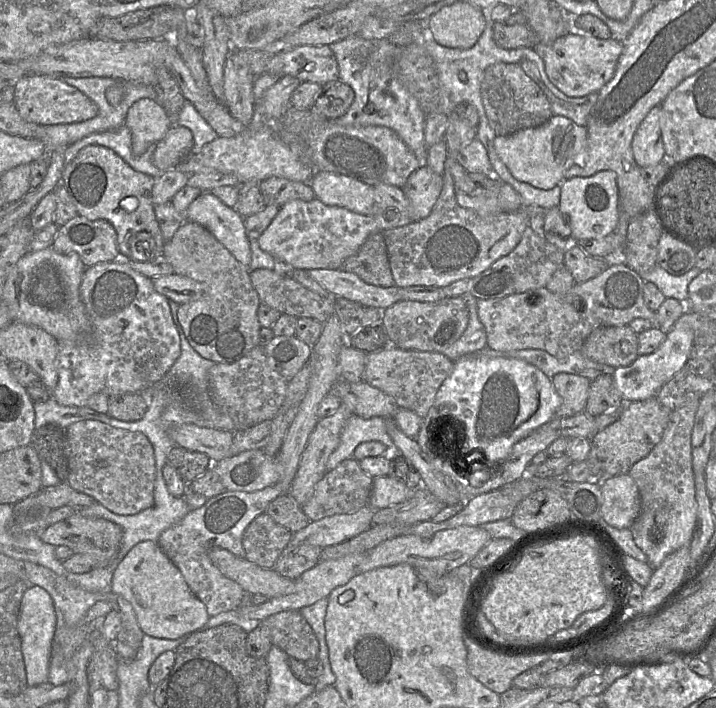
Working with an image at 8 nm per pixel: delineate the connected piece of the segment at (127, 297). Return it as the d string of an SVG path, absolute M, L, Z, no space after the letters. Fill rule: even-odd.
M126 260L99 262L86 267L80 284L80 297L93 328L93 340L86 344L57 341L58 383L51 392L52 398L62 406L84 407L96 393L109 396L140 393L165 377L181 354L180 338L169 299L155 290L151 278L133 270Z

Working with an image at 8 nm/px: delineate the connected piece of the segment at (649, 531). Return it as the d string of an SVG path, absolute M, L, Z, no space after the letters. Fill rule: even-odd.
M694 399L689 404L685 404L684 406L672 411L670 414L668 425L662 435L660 442L650 451L650 453L646 457L644 457L637 463L635 463L629 469L629 472L628 472L628 474L635 481L638 487L639 493L640 493L640 498L641 498L640 514L637 517L637 519L633 522L633 524L631 525L630 530L632 532L634 542L644 552L644 554L647 557L647 563L653 569L658 568L668 555L670 555L671 553L675 552L676 550L680 549L683 546L689 546L689 551L690 551L690 541L692 539L693 531L694 531L696 520L697 520L697 502L695 498L695 481L694 481L694 472L693 472L693 466L692 466L691 440L692 440L692 430L694 428L695 416L696 416L699 403L700 403L700 399Z

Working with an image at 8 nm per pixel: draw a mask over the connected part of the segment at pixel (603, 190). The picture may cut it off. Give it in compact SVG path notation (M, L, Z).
M604 170L590 177L563 180L560 188L559 209L565 216L575 241L599 240L615 231L620 212L617 179L613 171Z

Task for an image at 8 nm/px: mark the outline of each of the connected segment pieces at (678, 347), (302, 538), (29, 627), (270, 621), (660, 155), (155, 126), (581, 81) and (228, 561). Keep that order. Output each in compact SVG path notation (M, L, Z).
M671 328L661 346L653 353L638 356L630 365L618 367L612 375L625 403L656 397L664 384L680 372L694 354L694 333L689 328Z
M366 505L351 514L336 514L309 524L292 533L290 545L308 544L325 548L348 541L373 526L375 510Z
M29 585L24 591L17 623L28 686L48 681L51 652L56 629L56 613L50 594L42 587Z
M299 610L273 614L261 623L270 631L272 644L303 662L318 657L317 638Z
M660 106L653 107L633 136L633 158L640 168L657 165L666 159L661 133L661 113Z
M142 98L134 102L128 109L124 125L132 135L132 151L139 156L144 154L148 147L162 140L172 126L167 111L155 100Z
M574 29L550 45L538 44L534 50L542 58L550 82L569 97L598 93L613 77L623 51L623 40L599 39Z
M211 546L208 555L221 573L237 582L248 595L261 594L271 599L295 590L295 580L283 577L273 569L262 568L246 558L236 557L224 548Z

